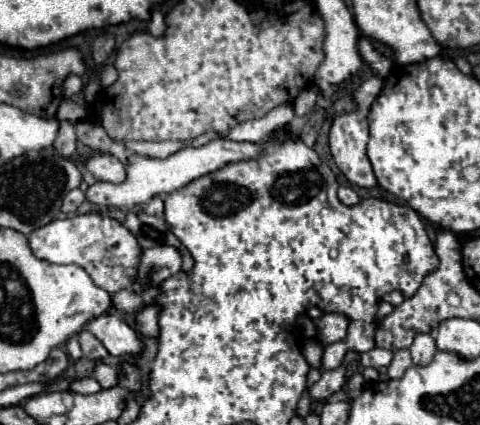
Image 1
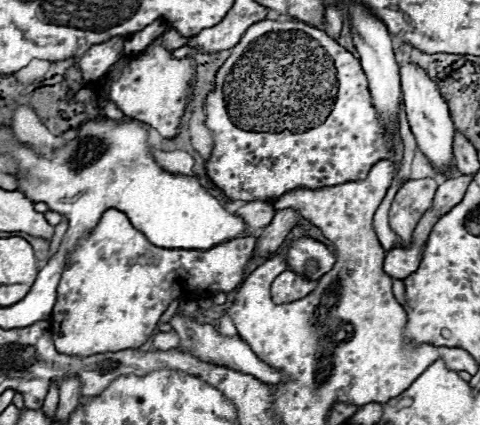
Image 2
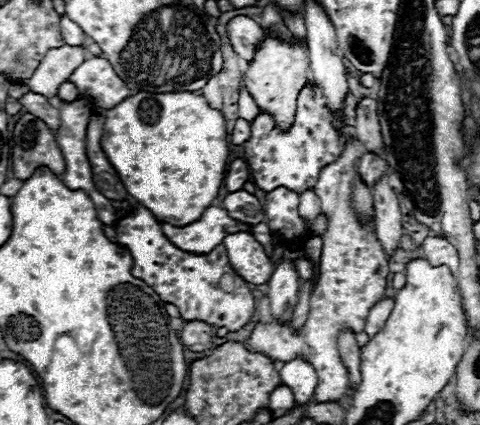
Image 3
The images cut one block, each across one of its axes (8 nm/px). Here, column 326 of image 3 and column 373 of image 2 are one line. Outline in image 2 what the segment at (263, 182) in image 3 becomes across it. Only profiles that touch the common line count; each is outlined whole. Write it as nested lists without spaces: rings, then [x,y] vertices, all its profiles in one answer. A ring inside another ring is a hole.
[[[262,20],[250,26],[250,30],[246,30],[242,40],[234,46],[230,58],[216,74],[216,90],[210,92],[206,98],[206,126],[216,134],[214,150],[212,156],[208,158],[206,170],[208,176],[214,180],[214,184],[220,186],[230,200],[244,200],[244,202],[272,200],[294,188],[322,188],[342,184],[348,180],[362,180],[376,162],[390,158],[388,134],[380,128],[376,120],[368,80],[360,68],[358,58],[354,58],[348,50],[338,46],[322,30],[316,30],[304,22],[282,24],[274,20]],[[282,30],[302,30],[302,34],[310,34],[310,38],[314,38],[318,46],[322,46],[322,50],[330,54],[338,78],[338,98],[334,110],[330,112],[330,118],[326,118],[322,126],[314,126],[314,130],[297,133],[289,130],[281,133],[238,130],[234,122],[226,118],[222,92],[226,76],[232,71],[234,62],[238,62],[238,58],[246,54],[246,46],[250,46],[254,38],[262,38],[270,32],[282,32]]]

